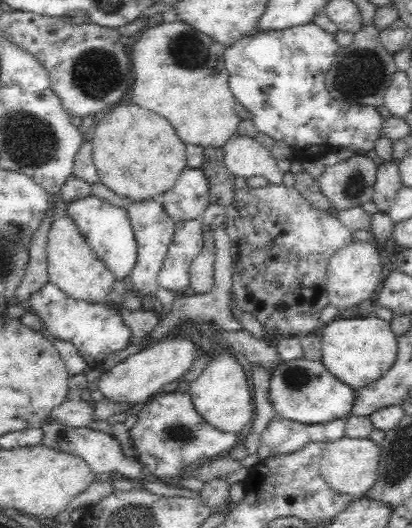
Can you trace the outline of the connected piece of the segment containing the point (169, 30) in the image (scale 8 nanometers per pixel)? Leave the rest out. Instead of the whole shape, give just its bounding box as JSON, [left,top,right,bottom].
[131,21,240,148]

